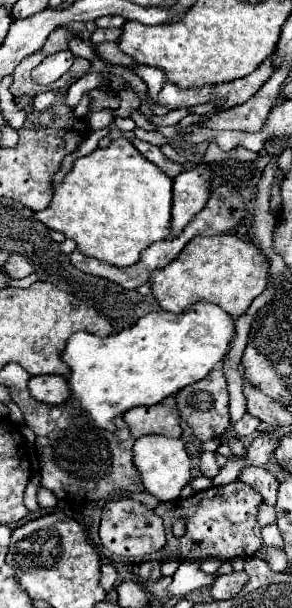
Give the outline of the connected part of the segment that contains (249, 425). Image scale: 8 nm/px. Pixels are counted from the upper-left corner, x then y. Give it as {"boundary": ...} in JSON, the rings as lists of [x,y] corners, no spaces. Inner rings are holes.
{"boundary":[[[244,414],[244,418],[234,426],[234,430],[236,430],[236,434],[238,434],[240,438],[254,434],[258,428],[260,428],[260,420],[254,418],[254,416],[250,416],[250,414]]]}

